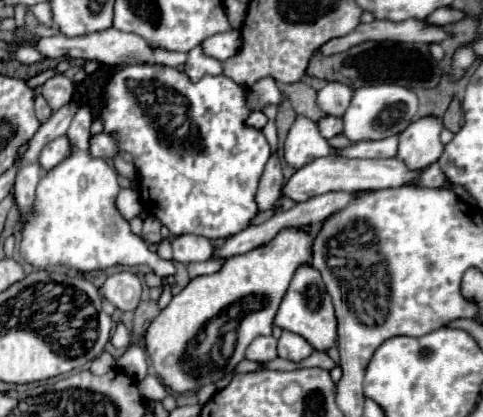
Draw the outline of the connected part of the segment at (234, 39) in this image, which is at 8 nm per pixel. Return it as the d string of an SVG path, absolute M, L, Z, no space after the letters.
M228 31L228 33L218 33L218 35L212 35L208 39L202 41L202 49L204 49L204 55L208 57L214 57L218 61L226 61L230 59L232 55L238 53L242 45L242 39L240 39L240 31Z

